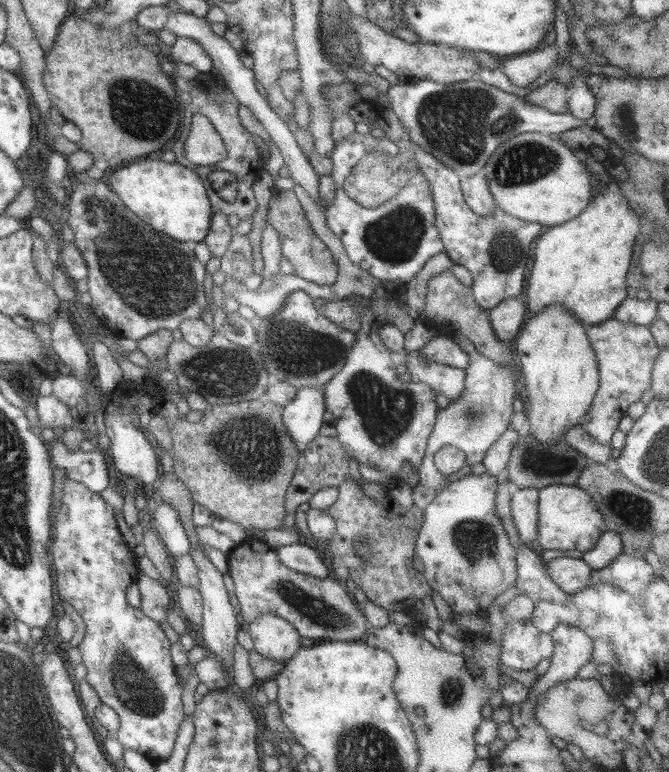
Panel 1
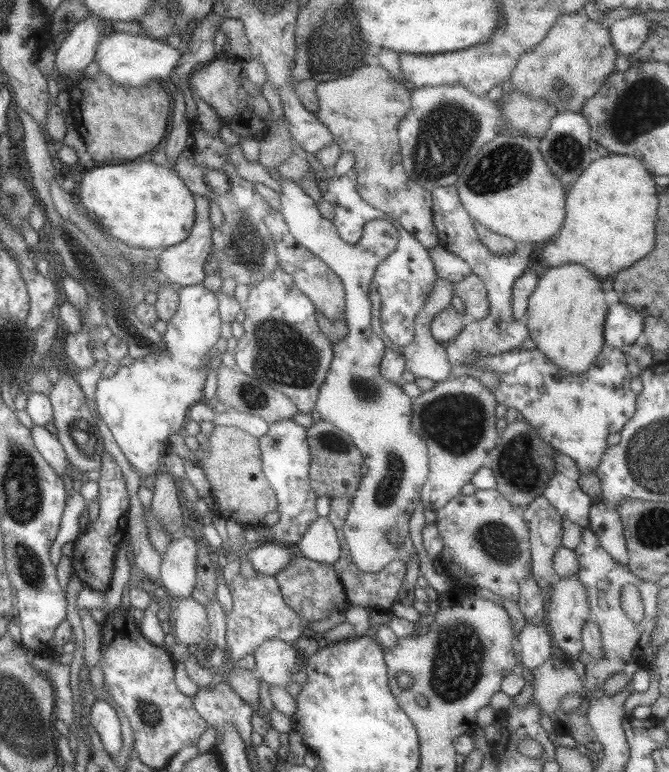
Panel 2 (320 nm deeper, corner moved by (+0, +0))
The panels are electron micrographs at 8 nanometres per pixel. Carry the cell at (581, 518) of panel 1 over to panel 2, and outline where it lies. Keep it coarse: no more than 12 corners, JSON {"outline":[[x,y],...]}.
{"outline":[[553,473],[542,495],[563,519],[588,528],[593,501]]}

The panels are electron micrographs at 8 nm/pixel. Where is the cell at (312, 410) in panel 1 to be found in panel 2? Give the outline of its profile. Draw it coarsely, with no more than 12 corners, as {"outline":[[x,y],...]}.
{"outline":[[271,423],[257,439],[276,494],[270,541],[298,544],[318,517],[305,429]]}

